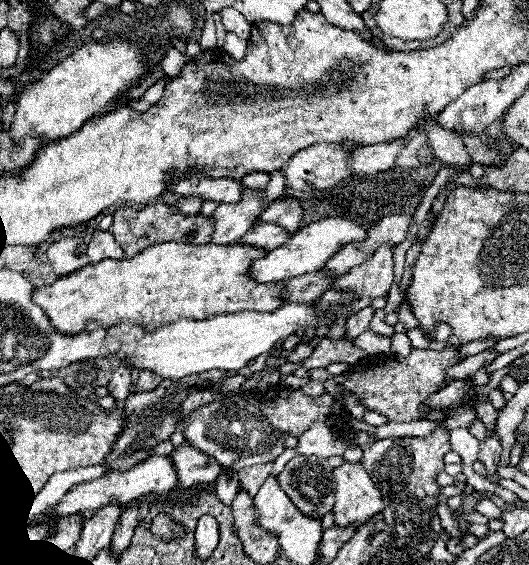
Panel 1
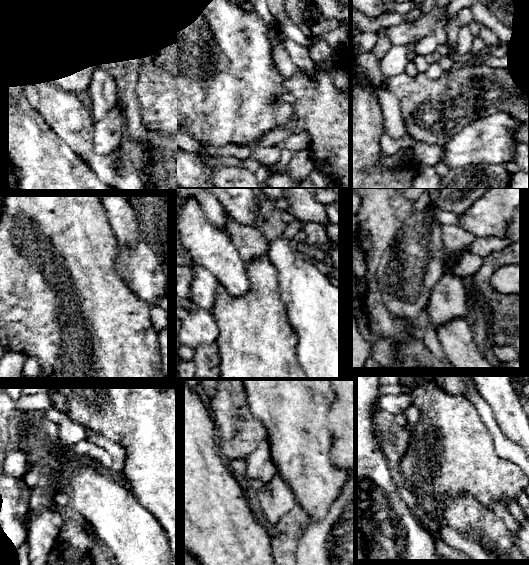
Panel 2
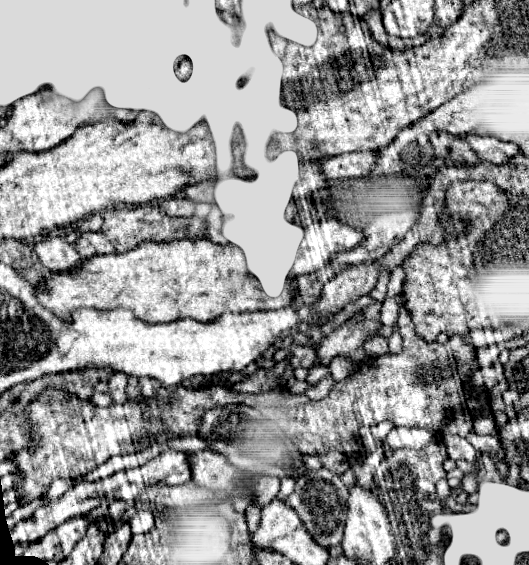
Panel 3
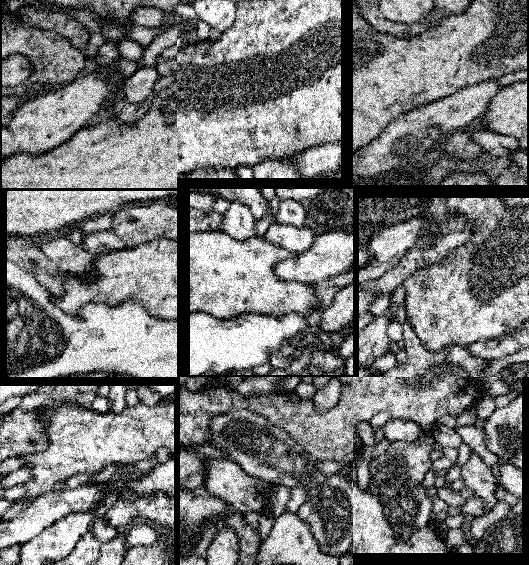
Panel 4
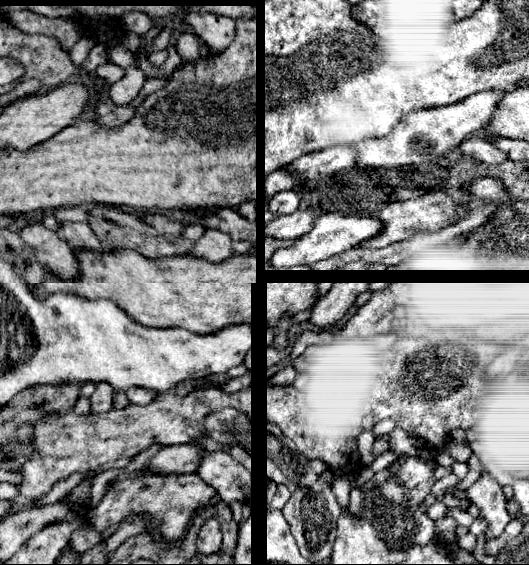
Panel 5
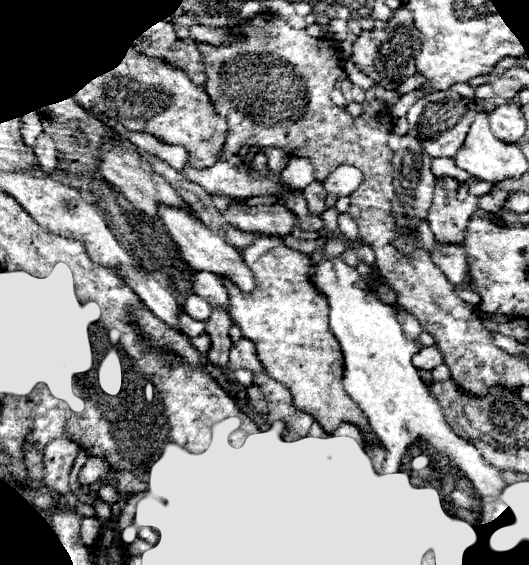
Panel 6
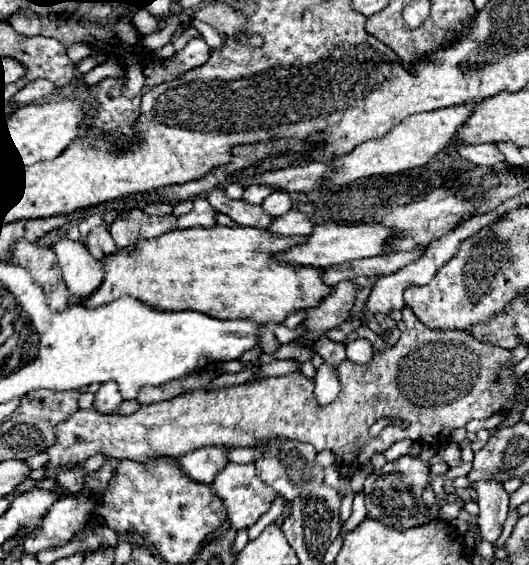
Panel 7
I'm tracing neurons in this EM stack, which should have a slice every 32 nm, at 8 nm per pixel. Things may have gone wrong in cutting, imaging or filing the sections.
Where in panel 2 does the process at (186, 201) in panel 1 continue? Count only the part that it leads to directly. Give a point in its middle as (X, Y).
(187, 369)

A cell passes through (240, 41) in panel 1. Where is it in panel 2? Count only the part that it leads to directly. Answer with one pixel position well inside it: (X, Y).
(32, 366)

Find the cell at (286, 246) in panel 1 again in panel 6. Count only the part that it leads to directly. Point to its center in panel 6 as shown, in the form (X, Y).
(203, 248)

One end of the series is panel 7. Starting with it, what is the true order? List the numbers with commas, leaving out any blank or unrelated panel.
7, 6, 5, 4, 3, 2, 1

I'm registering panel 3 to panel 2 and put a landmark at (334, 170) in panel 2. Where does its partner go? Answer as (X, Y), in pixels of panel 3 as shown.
(362, 375)

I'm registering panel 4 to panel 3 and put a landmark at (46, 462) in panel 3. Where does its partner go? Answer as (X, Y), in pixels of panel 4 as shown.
(47, 461)

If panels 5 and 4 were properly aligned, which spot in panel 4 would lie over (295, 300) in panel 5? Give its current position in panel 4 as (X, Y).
(300, 305)

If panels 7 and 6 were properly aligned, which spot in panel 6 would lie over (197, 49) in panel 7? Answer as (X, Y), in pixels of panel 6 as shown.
(91, 468)

